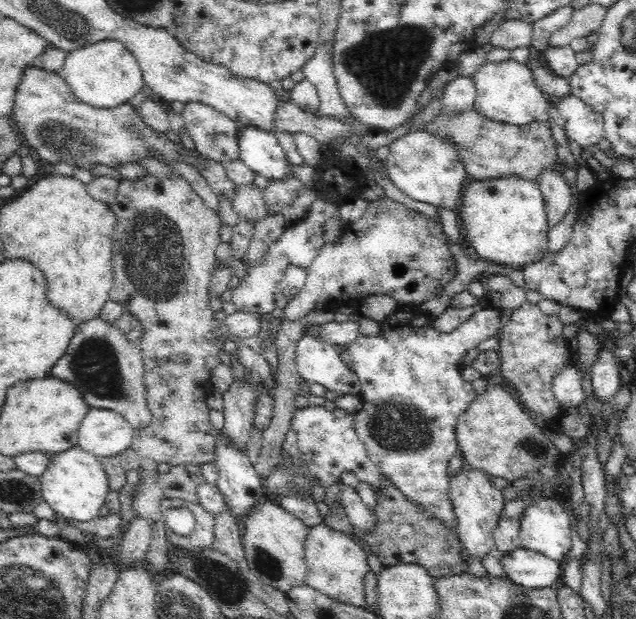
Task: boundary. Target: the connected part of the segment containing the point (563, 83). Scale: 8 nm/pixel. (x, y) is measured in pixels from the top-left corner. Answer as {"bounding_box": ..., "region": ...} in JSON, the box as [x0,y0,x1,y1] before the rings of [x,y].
{"bounding_box":[527,55,573,100],"region":[[[534,55],[527,66],[533,70],[533,78],[537,86],[543,90],[543,93],[551,100],[561,100],[569,97],[573,93],[569,78],[559,77],[550,73],[547,65],[539,55]]]}

